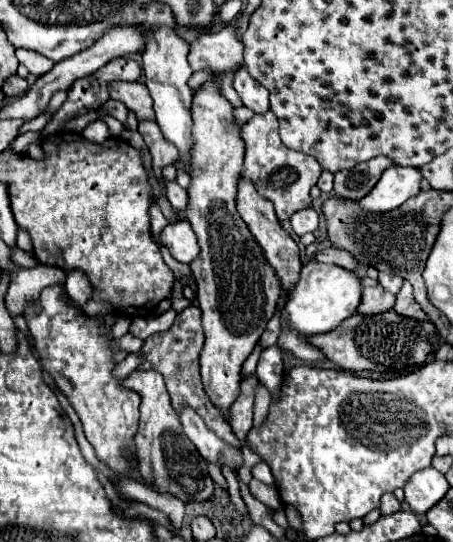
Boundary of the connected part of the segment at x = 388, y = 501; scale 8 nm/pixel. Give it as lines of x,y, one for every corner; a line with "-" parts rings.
387,493
387,495
383,495
383,499
381,499
381,507
379,507
381,515
391,515
391,513
398,512
400,508
401,503
395,499
395,495
393,495
393,493

